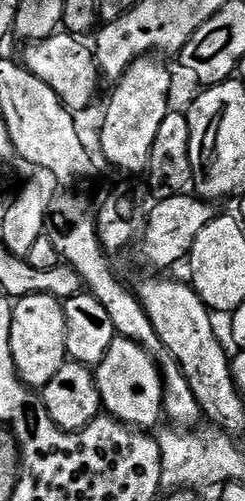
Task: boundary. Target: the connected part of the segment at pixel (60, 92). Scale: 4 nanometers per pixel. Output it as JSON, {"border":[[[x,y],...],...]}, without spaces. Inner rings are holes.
{"border":[[[60,30],[54,36],[49,36],[44,40],[32,43],[31,52],[21,56],[22,63],[31,69],[33,75],[41,78],[57,98],[72,113],[79,114],[82,108],[87,108],[95,100],[95,95],[99,92],[99,80],[101,73],[99,63],[95,61],[94,51],[82,44],[78,35],[66,30]]]}

